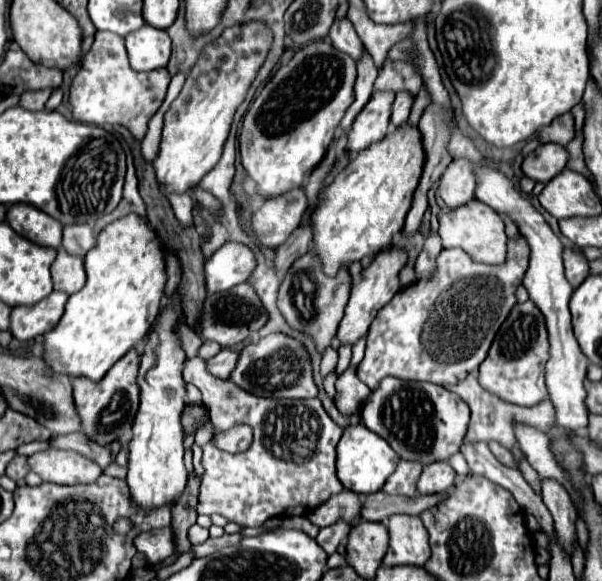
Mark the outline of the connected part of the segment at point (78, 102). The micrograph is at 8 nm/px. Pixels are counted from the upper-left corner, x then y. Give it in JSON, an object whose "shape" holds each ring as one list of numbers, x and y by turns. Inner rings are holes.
{"shape":[[97,31,95,41,69,89,71,111,75,111,73,119,93,125,123,125,137,141,141,141,147,133,149,119,157,113,167,95,169,81,171,75,167,69,155,69,149,73,133,71,127,59,124,38,109,31]]}

